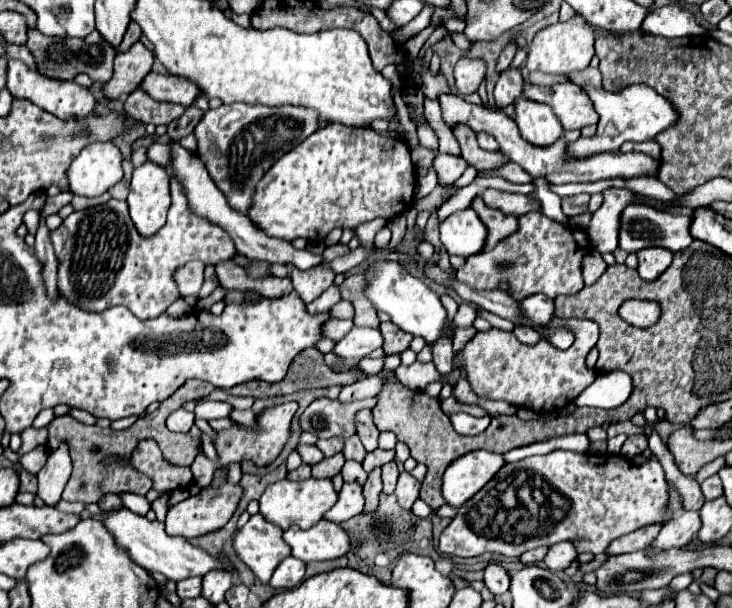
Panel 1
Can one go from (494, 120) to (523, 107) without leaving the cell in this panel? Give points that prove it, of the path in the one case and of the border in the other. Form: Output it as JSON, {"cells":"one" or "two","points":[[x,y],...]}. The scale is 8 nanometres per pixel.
{"cells":"two","points":[[514,119],[523,139],[533,143],[534,146],[552,146],[563,135]]}

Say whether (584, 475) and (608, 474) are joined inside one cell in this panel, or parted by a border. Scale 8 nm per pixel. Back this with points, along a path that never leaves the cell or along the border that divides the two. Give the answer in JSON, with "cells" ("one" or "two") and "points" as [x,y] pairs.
{"cells":"one","points":[[595,469]]}

